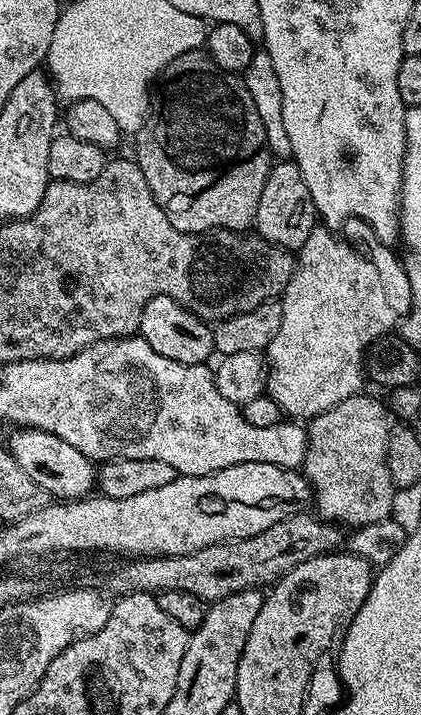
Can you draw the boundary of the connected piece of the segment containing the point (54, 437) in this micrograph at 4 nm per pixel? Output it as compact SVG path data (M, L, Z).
M17 427L8 436L6 447L9 454L16 459L18 466L30 474L33 482L49 497L57 501L79 500L91 493L98 484L97 465L82 450L70 446L70 442L62 442L58 434L43 432L37 428Z

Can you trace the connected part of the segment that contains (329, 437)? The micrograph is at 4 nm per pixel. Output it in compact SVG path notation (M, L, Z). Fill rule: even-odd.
M357 394L338 402L330 410L311 417L307 425L308 449L304 455L302 474L314 489L314 512L320 519L337 526L348 525L358 529L370 522L382 522L392 515L392 503L396 485L390 478L390 466L386 466L386 442L390 427L390 412L380 400Z

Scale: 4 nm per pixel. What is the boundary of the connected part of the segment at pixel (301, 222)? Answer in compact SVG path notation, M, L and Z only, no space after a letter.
M291 158L273 163L268 169L266 186L262 186L262 194L258 198L255 231L266 242L296 254L317 226L316 207L310 198L310 190L306 190L306 178L302 178L302 170L298 170L295 160Z

